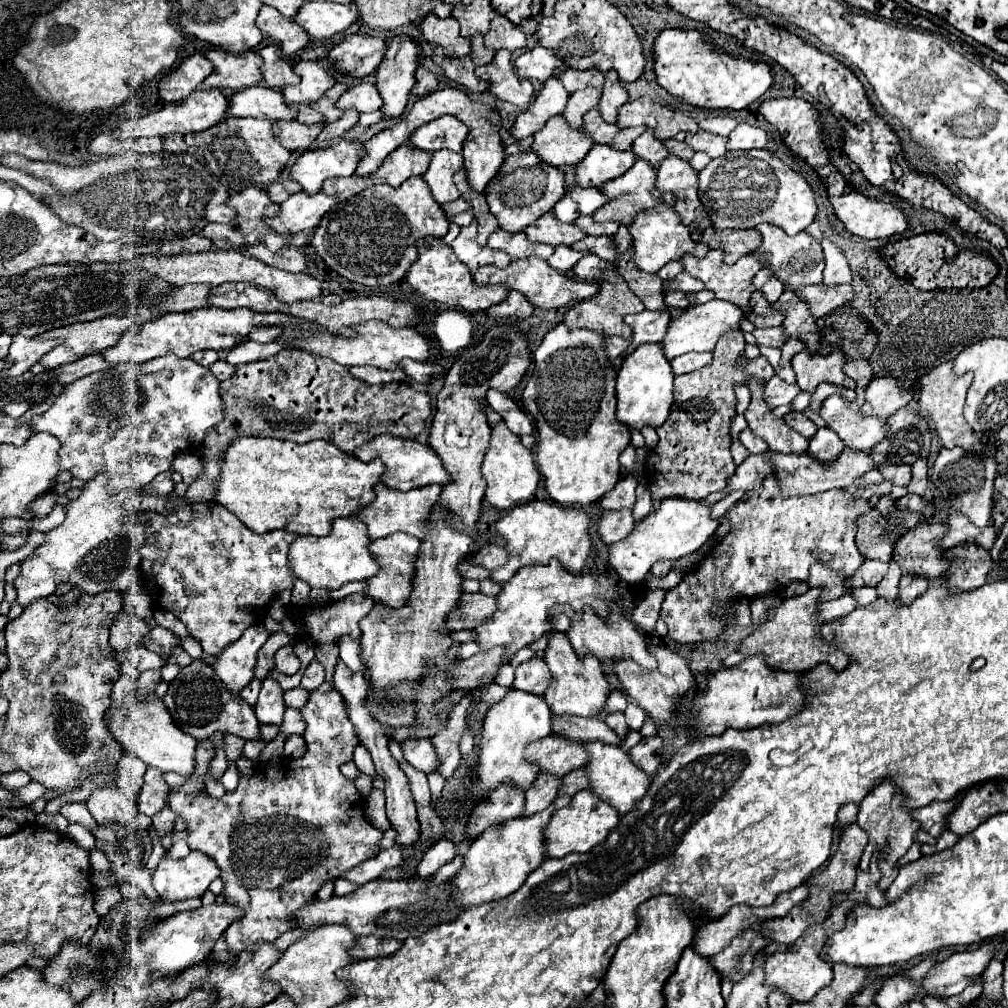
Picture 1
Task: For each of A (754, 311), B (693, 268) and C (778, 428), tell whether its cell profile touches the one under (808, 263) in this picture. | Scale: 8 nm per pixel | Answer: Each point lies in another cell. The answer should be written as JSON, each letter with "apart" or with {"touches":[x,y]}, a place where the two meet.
{"A":"apart","B":{"touches":[761,258]},"C":"apart"}

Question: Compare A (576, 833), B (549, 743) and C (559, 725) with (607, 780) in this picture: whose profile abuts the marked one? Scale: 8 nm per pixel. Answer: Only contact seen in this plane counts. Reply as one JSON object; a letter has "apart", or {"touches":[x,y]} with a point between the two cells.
{"A":{"touches":[603,801]},"B":{"touches":[586,754]},"C":{"touches":[602,742]}}

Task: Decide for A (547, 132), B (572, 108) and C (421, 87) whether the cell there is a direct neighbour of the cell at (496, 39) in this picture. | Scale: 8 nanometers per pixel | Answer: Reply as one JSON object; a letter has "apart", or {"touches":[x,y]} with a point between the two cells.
{"A":"apart","B":"apart","C":"apart"}

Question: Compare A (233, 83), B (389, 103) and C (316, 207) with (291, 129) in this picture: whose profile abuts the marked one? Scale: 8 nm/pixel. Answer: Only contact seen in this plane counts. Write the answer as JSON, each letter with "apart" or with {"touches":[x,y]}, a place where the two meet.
{"A":"apart","B":"apart","C":"apart"}

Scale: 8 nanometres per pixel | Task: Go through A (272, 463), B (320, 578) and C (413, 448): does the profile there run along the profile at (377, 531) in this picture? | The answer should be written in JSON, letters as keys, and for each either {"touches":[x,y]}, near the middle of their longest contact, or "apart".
{"A":{"touches":[370,499]},"B":{"touches":[365,526]},"C":{"touches":[410,489]}}

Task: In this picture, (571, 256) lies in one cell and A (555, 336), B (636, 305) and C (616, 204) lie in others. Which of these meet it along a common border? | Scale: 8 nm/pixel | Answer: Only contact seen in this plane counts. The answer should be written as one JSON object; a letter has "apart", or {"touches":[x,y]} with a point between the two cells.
{"A":"apart","B":{"touches":[577,262]},"C":"apart"}

